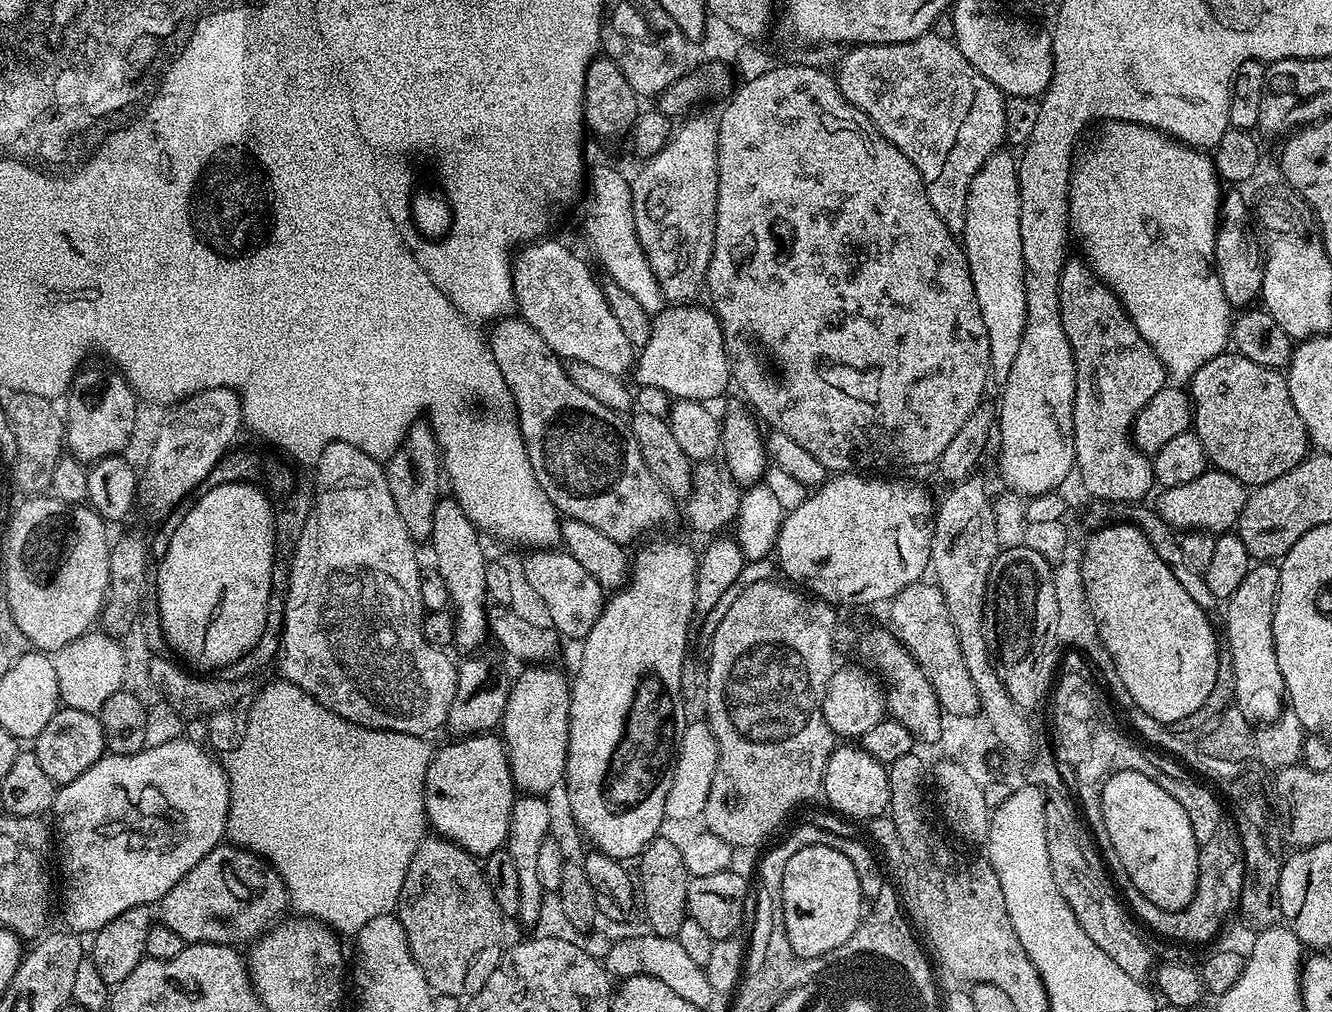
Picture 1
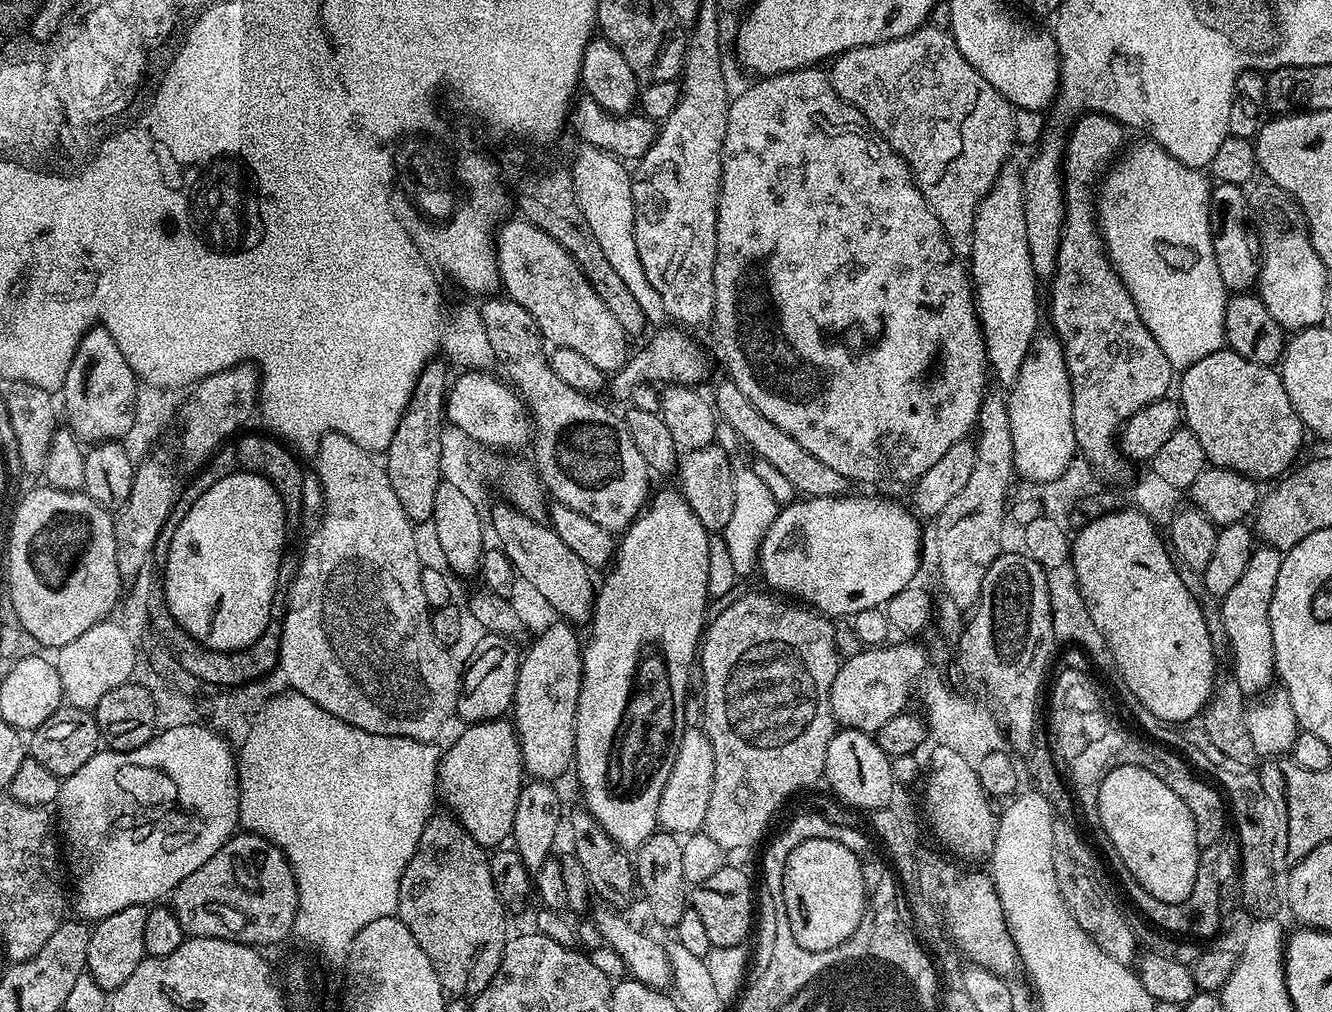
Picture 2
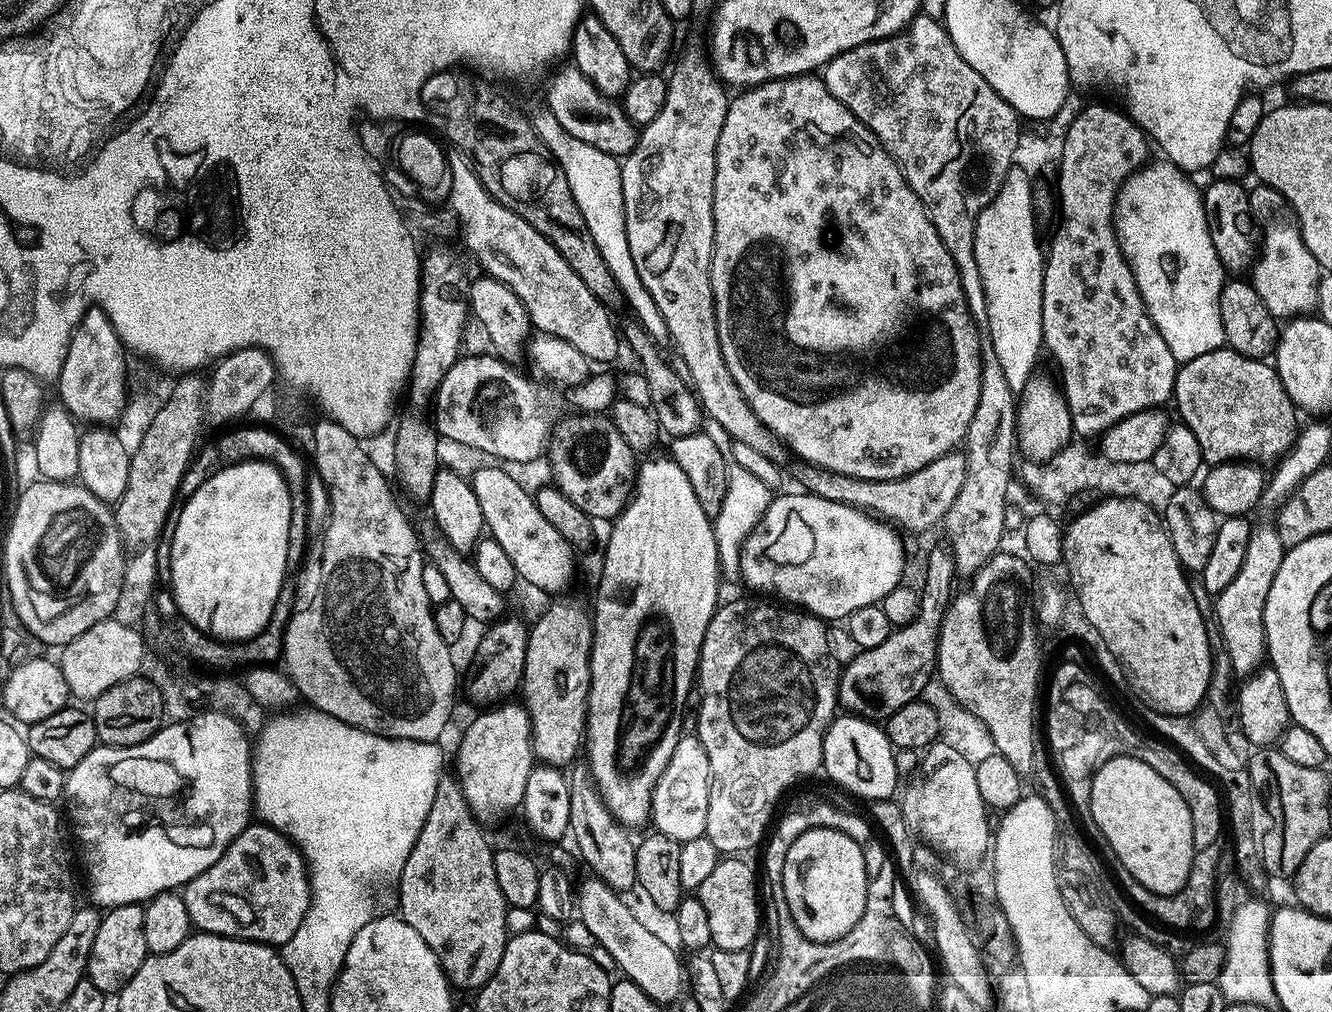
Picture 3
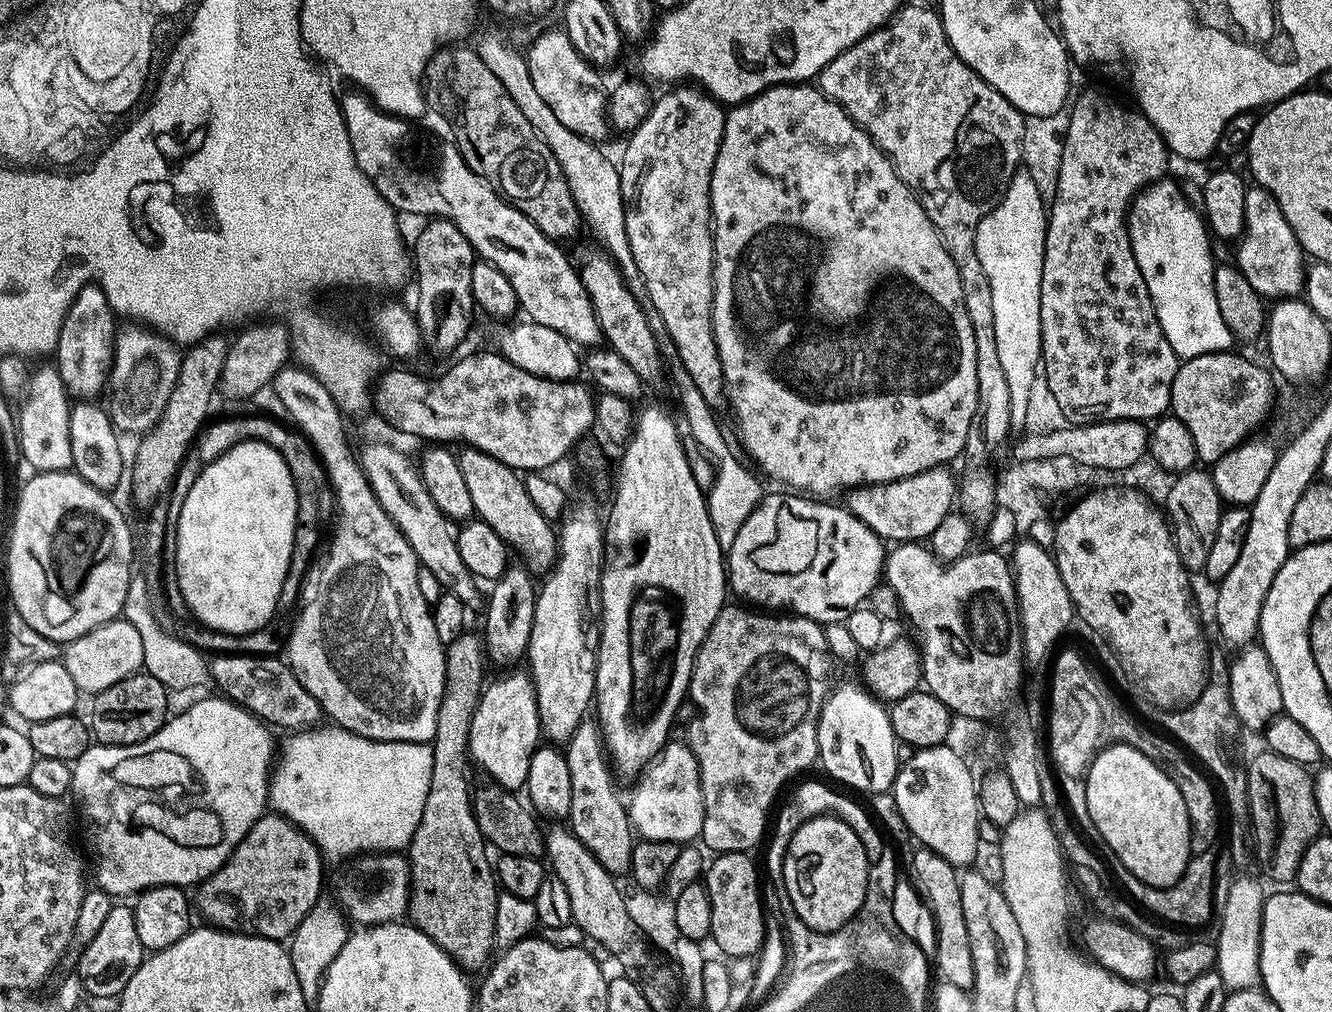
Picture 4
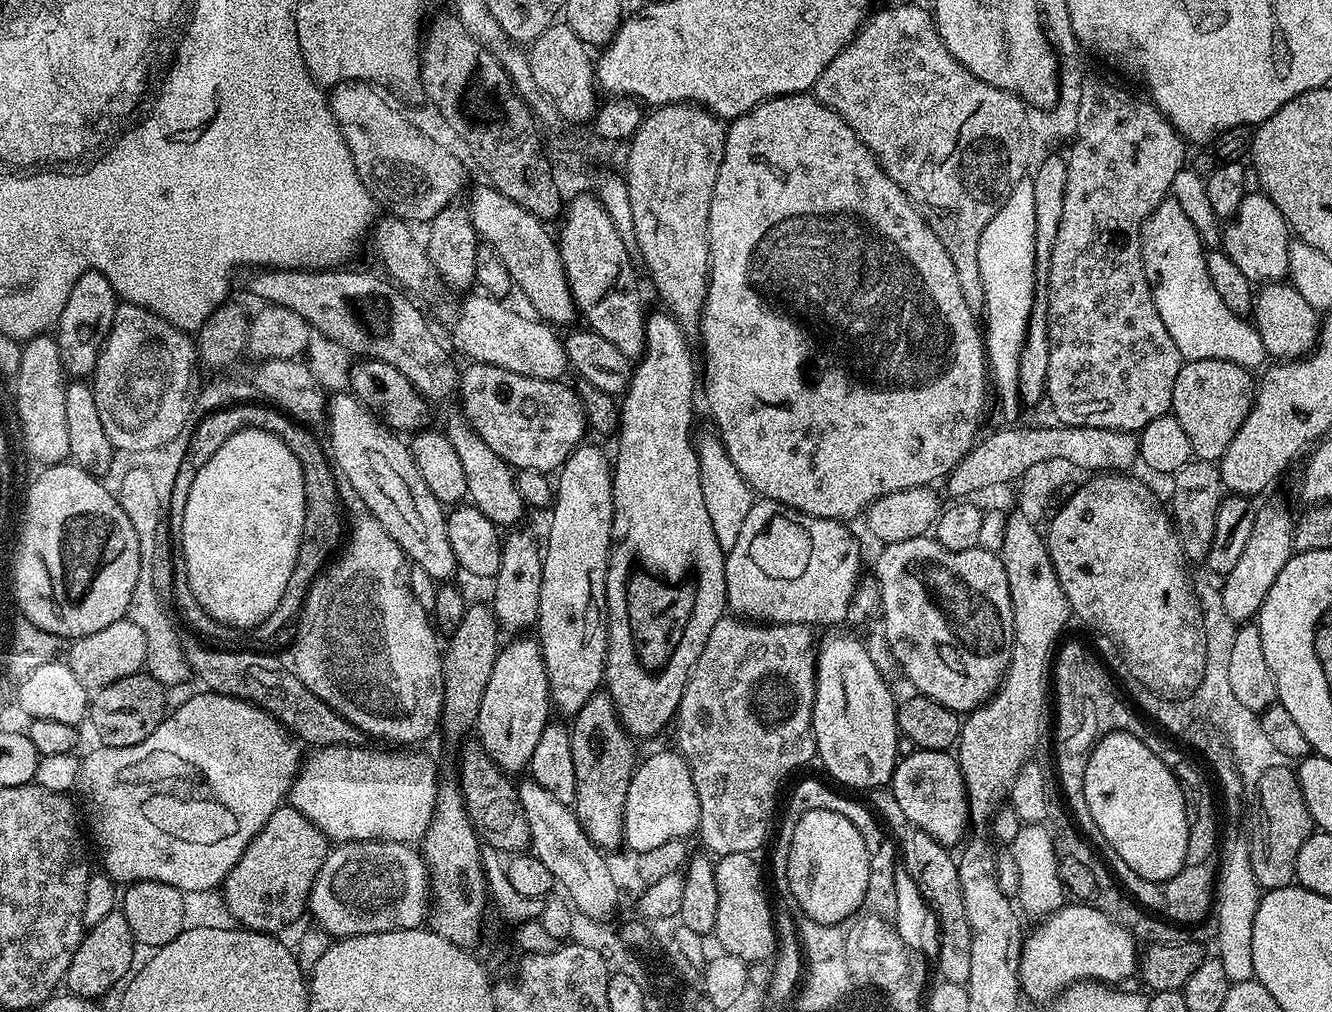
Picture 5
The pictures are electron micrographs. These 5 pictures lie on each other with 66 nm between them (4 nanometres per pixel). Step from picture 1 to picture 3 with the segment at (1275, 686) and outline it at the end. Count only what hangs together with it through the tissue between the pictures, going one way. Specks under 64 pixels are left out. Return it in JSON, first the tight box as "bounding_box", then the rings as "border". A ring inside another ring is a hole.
{"bounding_box":[1215,524,1286,674],"border":[[[1264,524],[1253,527],[1252,537],[1246,546],[1246,558],[1234,577],[1234,582],[1226,586],[1219,596],[1215,597],[1218,625],[1221,626],[1226,659],[1239,674],[1251,673],[1265,659],[1266,641],[1264,639],[1264,611],[1266,594],[1274,583],[1274,574],[1282,566],[1286,546],[1280,537],[1279,527]],[[1261,659],[1261,660],[1260,660]],[[1260,660],[1260,661],[1259,661]]]}

